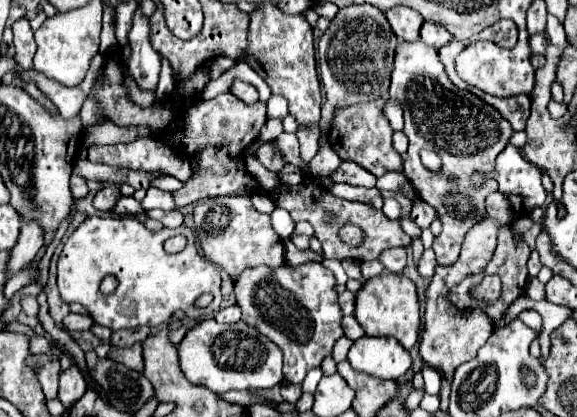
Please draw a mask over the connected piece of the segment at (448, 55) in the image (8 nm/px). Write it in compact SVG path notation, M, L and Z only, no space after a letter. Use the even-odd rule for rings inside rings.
M451 40L451 42L449 42L449 44L445 44L443 48L439 48L437 52L439 52L439 60L445 64L445 72L447 72L449 80L451 80L457 88L461 88L461 90L469 90L469 86L467 86L467 84L457 76L455 66L453 66L455 56L459 54L459 42L457 42L457 40Z

